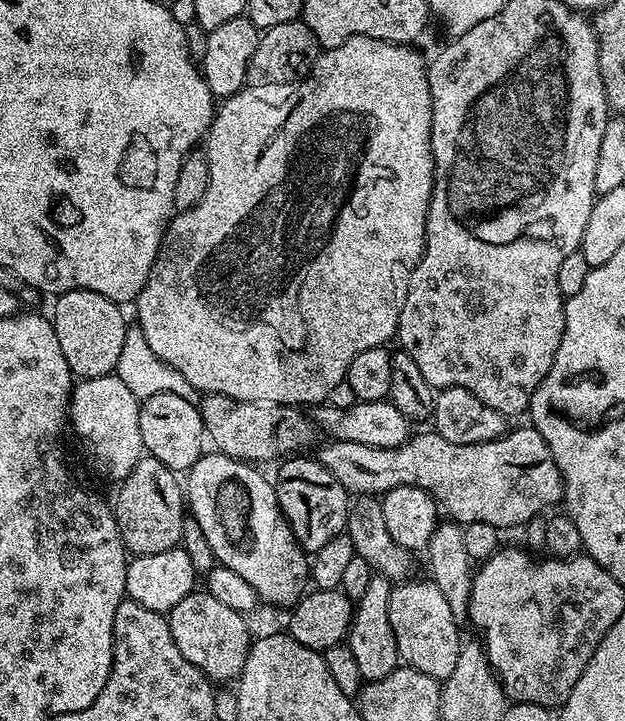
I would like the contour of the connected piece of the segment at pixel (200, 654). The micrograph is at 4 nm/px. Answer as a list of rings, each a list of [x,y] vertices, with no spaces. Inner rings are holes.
[[[193,590],[190,594],[186,594],[186,598],[182,598],[182,602],[178,602],[178,606],[174,606],[166,615],[170,635],[174,637],[174,646],[178,646],[178,650],[182,650],[182,658],[186,658],[186,662],[198,666],[198,670],[202,670],[209,680],[220,686],[227,685],[224,684],[227,680],[235,681],[239,677],[250,647],[248,624],[244,621],[247,620],[245,613],[230,610],[230,606],[218,602],[218,598],[214,598],[214,594],[210,594],[206,590]]]

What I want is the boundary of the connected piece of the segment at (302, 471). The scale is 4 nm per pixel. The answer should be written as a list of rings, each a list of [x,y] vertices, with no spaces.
[[[300,454],[295,458],[285,459],[280,466],[276,476],[274,475],[274,487],[280,509],[288,519],[290,530],[300,547],[305,553],[315,554],[322,550],[322,546],[326,546],[326,542],[345,531],[350,494],[336,481],[334,474],[330,474],[330,470],[321,466],[319,459],[307,460],[304,454]]]

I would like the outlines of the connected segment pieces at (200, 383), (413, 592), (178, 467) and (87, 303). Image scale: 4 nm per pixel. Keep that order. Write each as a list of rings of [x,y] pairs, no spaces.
[[[351,36],[342,46],[334,46],[327,50],[321,51],[316,57],[316,64],[312,71],[304,77],[303,80],[291,85],[287,89],[285,96],[272,96],[276,94],[261,94],[257,89],[243,87],[240,91],[235,92],[233,96],[227,97],[224,104],[215,109],[212,117],[212,127],[208,129],[206,137],[206,151],[208,154],[208,165],[210,166],[210,186],[206,186],[206,195],[203,196],[202,202],[185,212],[176,212],[172,219],[168,221],[168,229],[164,232],[164,237],[160,243],[160,249],[156,255],[154,266],[150,270],[150,278],[146,278],[146,286],[136,296],[134,307],[136,307],[135,323],[146,334],[146,343],[149,344],[150,350],[162,358],[190,386],[194,386],[197,393],[211,394],[214,396],[225,396],[234,398],[242,402],[254,402],[255,404],[286,404],[289,406],[319,406],[328,399],[330,390],[338,386],[338,382],[347,380],[350,362],[358,358],[358,354],[363,354],[366,350],[385,347],[396,334],[398,318],[402,314],[402,306],[406,302],[408,293],[408,283],[412,277],[412,271],[418,266],[418,262],[424,256],[424,243],[428,235],[426,234],[426,222],[428,221],[428,207],[432,197],[432,187],[434,186],[434,158],[432,157],[432,92],[428,88],[428,64],[418,53],[415,47],[406,44],[391,44],[389,40],[379,40],[369,36]]]
[[[409,578],[393,587],[390,594],[390,630],[394,630],[394,642],[398,646],[398,654],[407,667],[442,682],[450,674],[454,674],[454,666],[458,663],[458,654],[462,647],[462,639],[460,640],[462,628],[454,620],[453,611],[450,610],[442,590],[438,590],[438,586],[432,583],[431,579],[416,579]]]
[[[154,394],[140,401],[138,430],[142,430],[145,453],[158,458],[158,462],[166,465],[171,472],[187,474],[194,462],[205,455],[206,448],[203,448],[203,444],[206,444],[206,437],[202,414],[193,401],[182,398],[179,394]]]
[[[81,288],[59,293],[55,300],[50,319],[54,334],[58,334],[58,346],[62,346],[66,366],[70,366],[73,377],[89,380],[113,375],[118,366],[118,354],[122,354],[122,342],[129,329],[129,325],[124,324],[125,309],[102,294]]]

